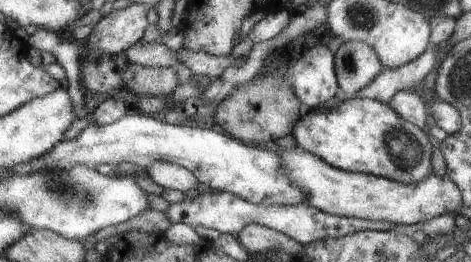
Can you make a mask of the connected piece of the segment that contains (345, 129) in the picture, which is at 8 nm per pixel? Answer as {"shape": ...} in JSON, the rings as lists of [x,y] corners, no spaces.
{"shape":[[[349,98],[329,110],[302,111],[290,132],[296,146],[337,170],[367,173],[415,184],[431,173],[434,150],[423,130],[401,118],[388,103],[371,98]]]}

